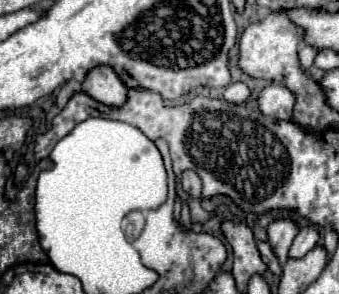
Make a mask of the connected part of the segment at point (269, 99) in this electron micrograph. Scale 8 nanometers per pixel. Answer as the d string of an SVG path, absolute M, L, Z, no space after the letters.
M270 84L258 94L258 108L266 116L272 116L278 120L290 120L292 118L292 94L288 94L286 86Z

